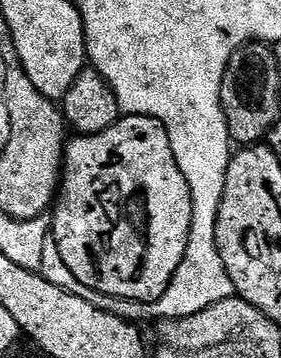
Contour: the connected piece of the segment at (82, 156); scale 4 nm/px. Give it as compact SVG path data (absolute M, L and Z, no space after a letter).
M123 115L108 129L95 135L78 135L65 144L60 186L52 207L52 243L53 246L54 243L58 246L58 255L62 258L63 265L70 270L71 277L76 282L83 283L87 287L87 292L99 291L100 294L111 295L114 299L131 299L135 305L154 303L160 297L164 297L176 269L180 269L180 261L184 261L191 229L192 189L188 189L188 181L184 181L184 173L180 173L180 165L176 165L172 141L168 141L168 133L164 125L160 125L160 121L147 115Z

